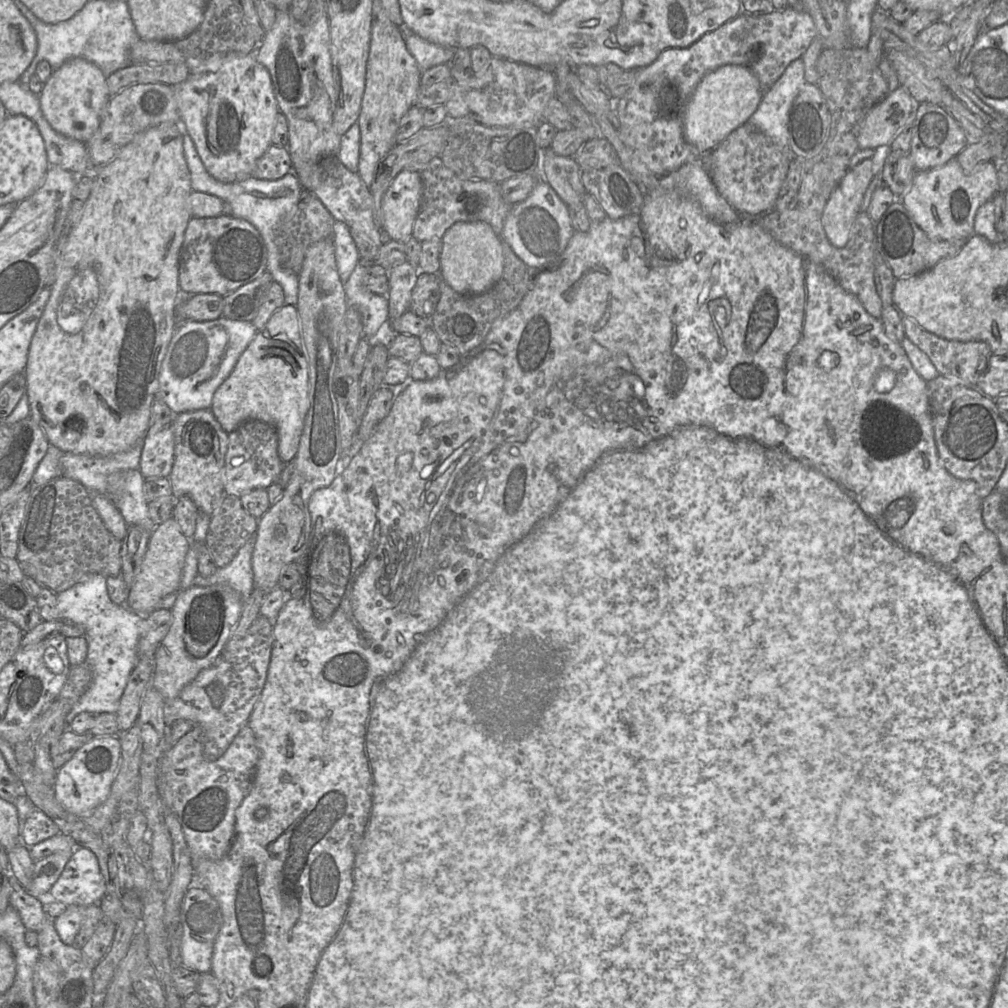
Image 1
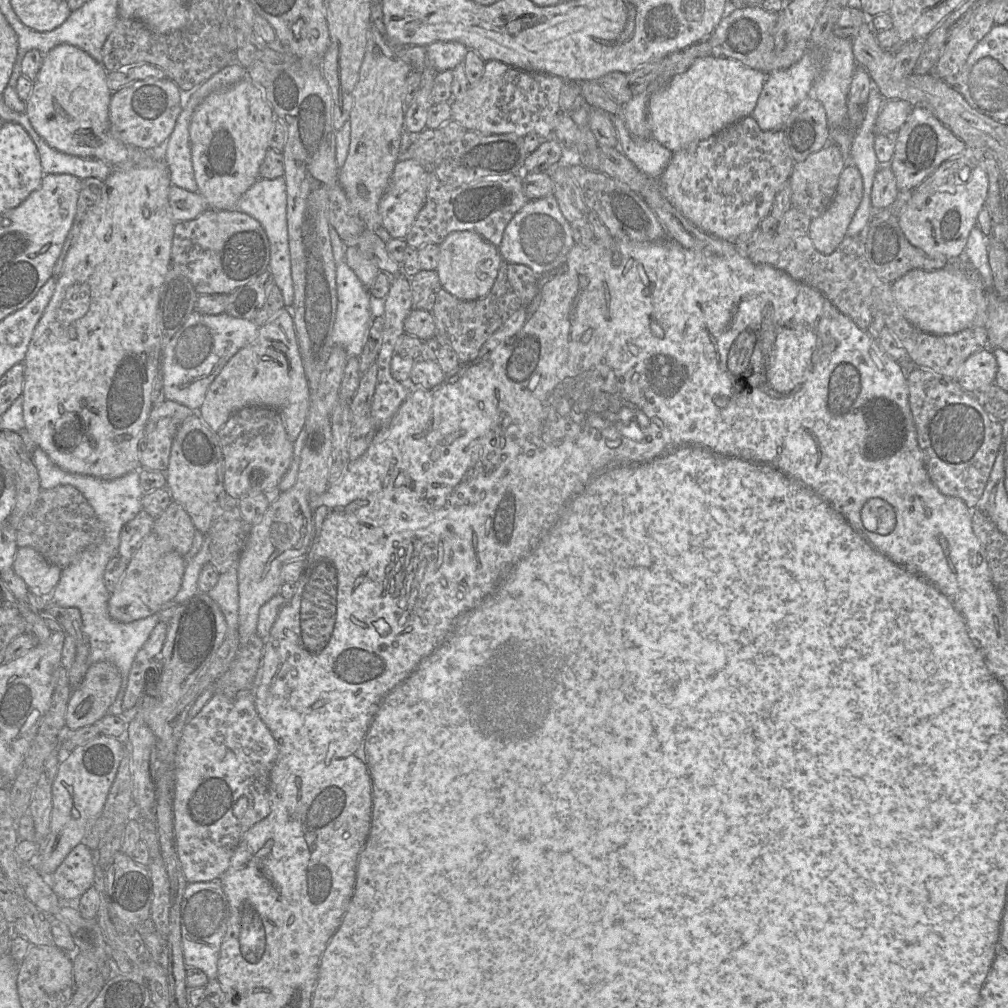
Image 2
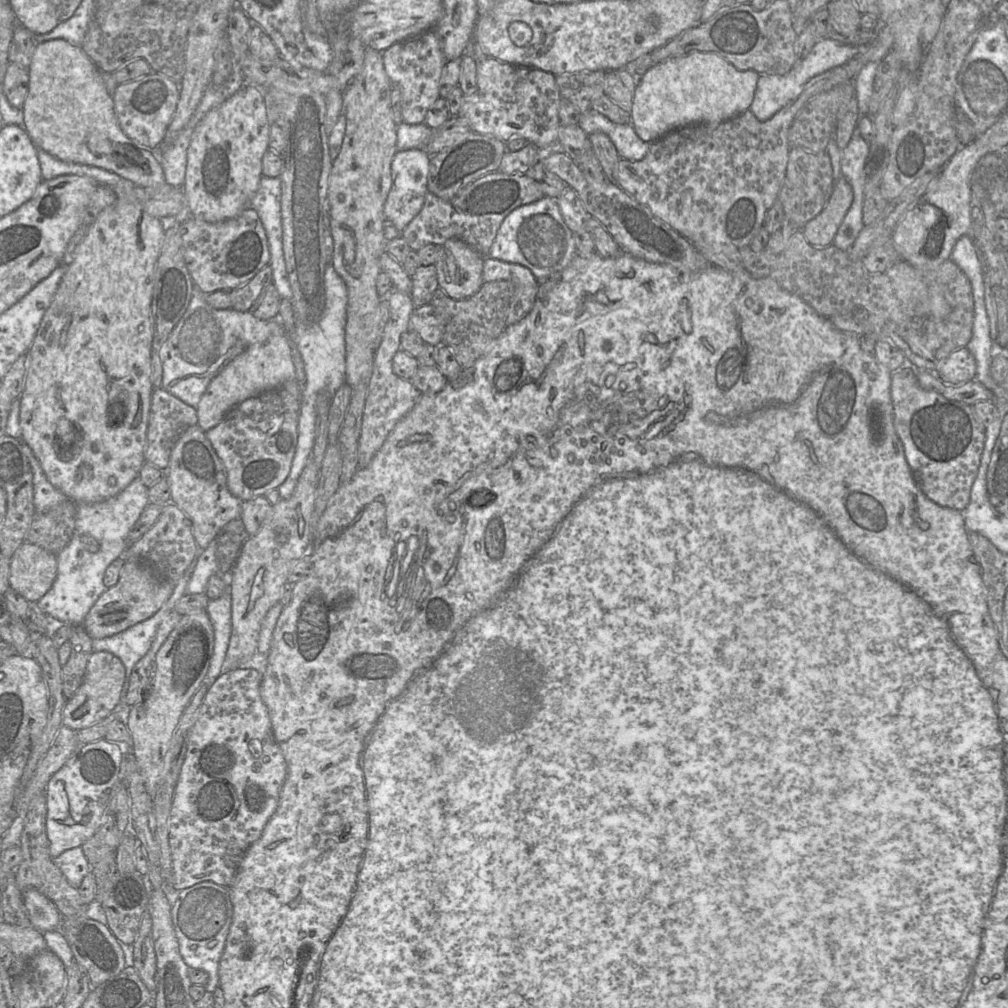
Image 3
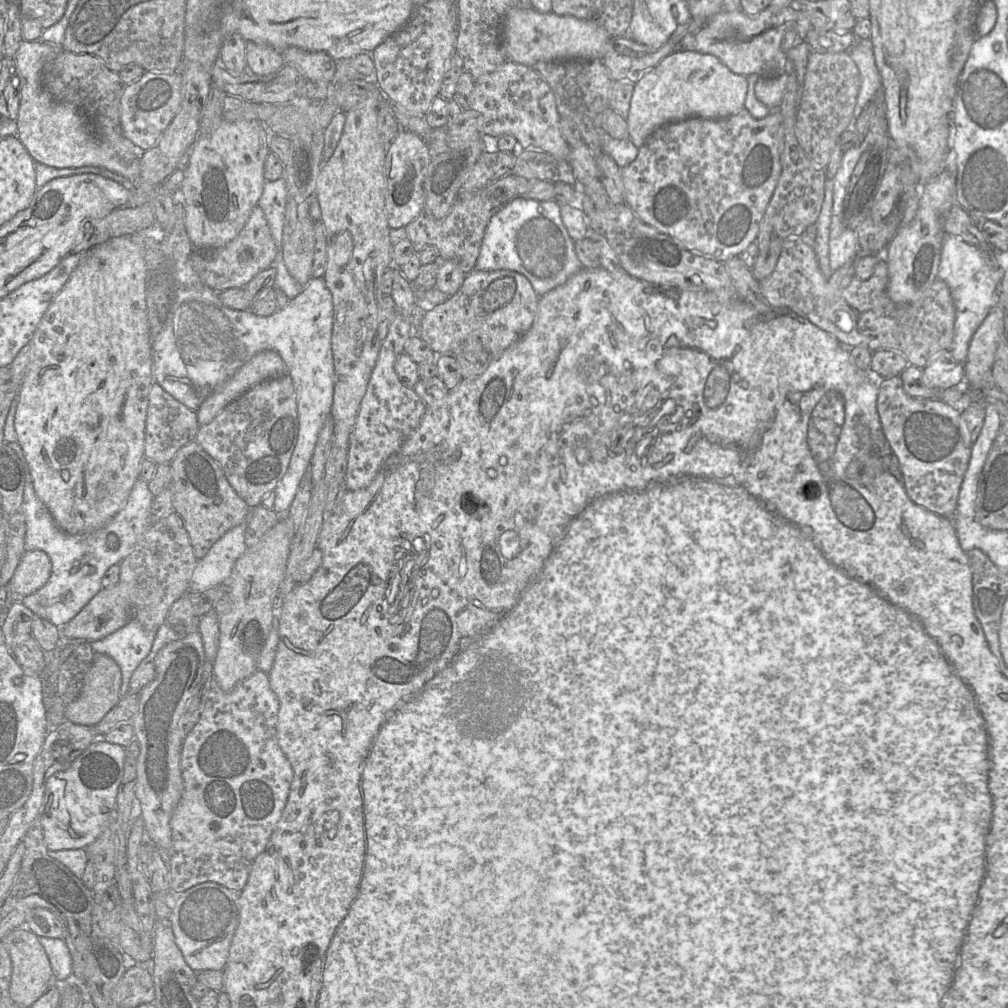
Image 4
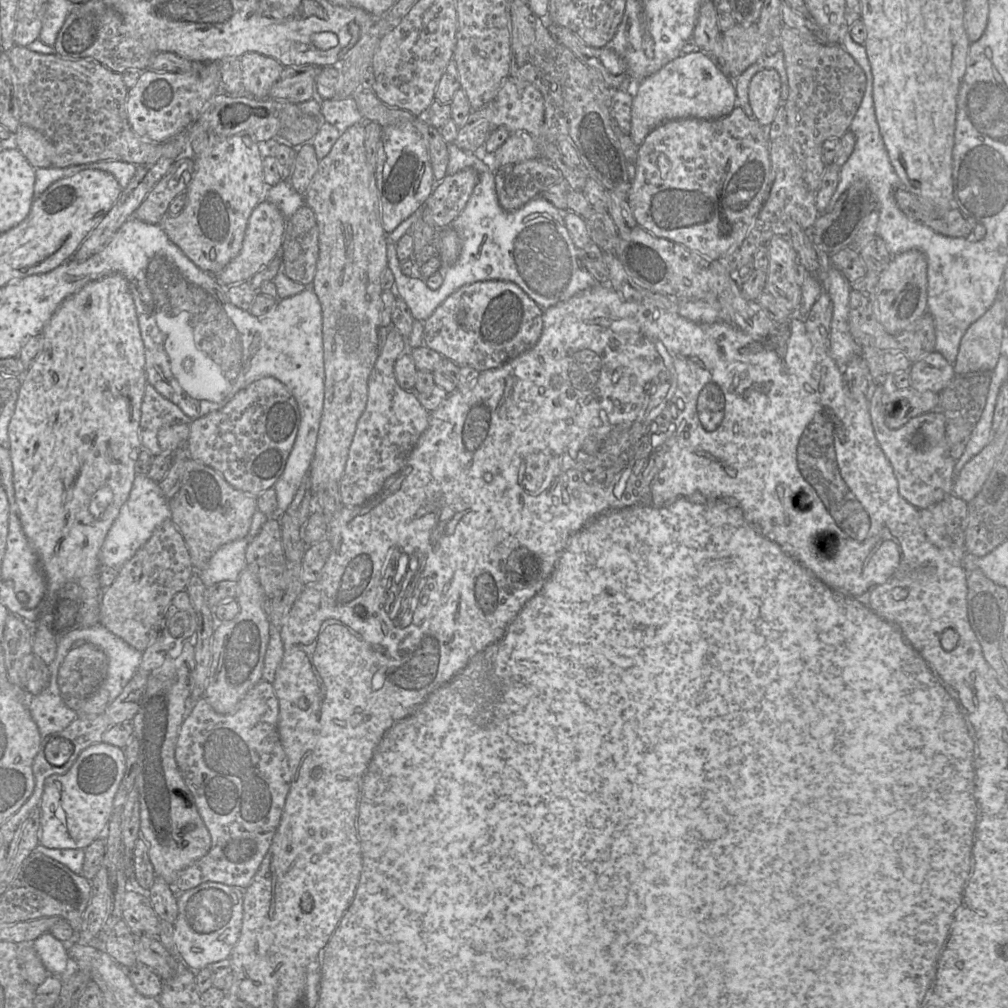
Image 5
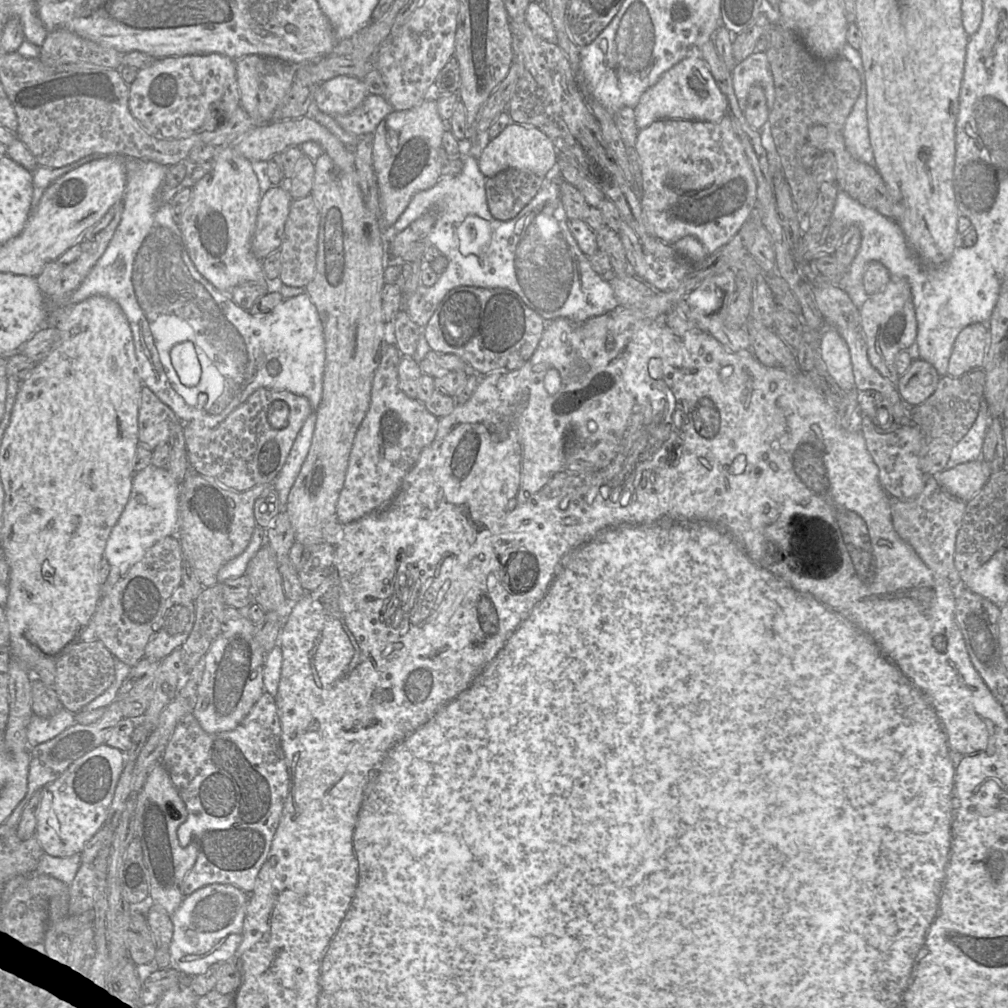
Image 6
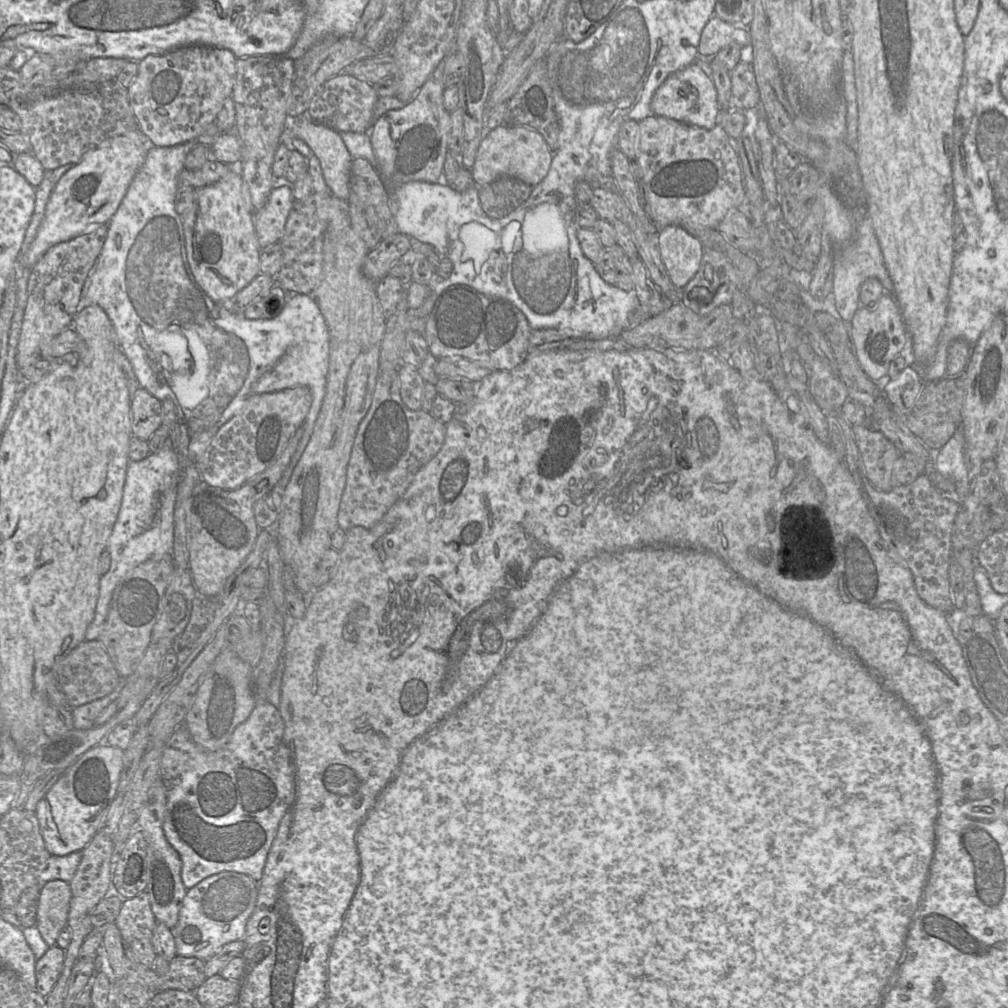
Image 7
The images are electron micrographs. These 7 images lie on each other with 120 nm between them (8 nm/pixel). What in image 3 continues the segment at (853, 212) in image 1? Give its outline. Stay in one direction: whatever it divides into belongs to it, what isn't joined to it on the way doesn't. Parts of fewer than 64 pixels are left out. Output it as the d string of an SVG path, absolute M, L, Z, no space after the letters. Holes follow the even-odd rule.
M841 175L835 182L825 208L802 229L812 246L826 248L832 245L837 230L853 202L853 197L851 184Z

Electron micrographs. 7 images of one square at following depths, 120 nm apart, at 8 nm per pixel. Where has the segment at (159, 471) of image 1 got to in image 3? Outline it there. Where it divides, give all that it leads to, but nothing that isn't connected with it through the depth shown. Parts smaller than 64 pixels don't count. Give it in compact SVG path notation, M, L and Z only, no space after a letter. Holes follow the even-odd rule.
M163 388L152 393L146 437L145 462L165 471L170 462L170 454L177 441L190 427L197 425L197 411Z

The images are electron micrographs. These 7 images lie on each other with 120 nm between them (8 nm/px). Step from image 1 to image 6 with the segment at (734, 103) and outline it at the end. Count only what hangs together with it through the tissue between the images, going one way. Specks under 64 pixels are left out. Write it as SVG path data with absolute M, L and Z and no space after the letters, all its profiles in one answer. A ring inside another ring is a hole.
M692 54L666 71L648 88L634 108L639 130L656 120L671 118L692 121L718 122L728 109L727 99L716 84L708 64L700 54Z

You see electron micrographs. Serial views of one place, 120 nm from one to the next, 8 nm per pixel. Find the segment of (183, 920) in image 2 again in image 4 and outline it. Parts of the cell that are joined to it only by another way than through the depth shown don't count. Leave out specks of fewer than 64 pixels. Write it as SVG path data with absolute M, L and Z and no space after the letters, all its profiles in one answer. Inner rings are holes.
M202 882L178 894L169 918L174 938L186 963L195 972L223 970L239 920L240 892L216 882Z

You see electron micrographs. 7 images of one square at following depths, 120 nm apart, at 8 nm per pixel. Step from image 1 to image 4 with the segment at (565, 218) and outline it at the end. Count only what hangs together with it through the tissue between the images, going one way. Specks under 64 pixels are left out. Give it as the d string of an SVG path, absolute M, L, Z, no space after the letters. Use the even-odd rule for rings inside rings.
M512 200L490 219L474 269L516 271L531 282L539 296L567 282L583 267L575 252L575 241L562 222L560 206L555 200Z

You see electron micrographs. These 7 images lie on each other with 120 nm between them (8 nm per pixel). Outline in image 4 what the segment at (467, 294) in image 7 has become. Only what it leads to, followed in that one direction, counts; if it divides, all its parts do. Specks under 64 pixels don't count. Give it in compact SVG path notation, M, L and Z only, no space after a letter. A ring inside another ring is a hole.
M472 269L454 295L444 303L426 311L417 334L436 355L456 355L457 348L463 341L468 337L476 336L493 358L515 344L530 330L536 318L538 304L539 295L524 275L512 270ZM508 276L516 281L514 296L496 311L486 312L483 309L484 291L497 279Z

